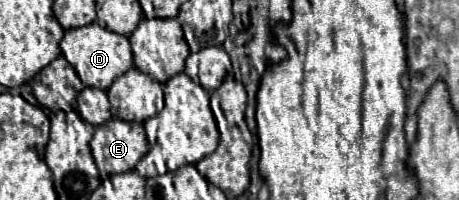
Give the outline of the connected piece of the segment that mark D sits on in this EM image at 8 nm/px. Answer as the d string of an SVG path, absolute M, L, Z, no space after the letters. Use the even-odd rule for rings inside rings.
M98 23L66 31L64 39L60 43L60 49L62 49L62 55L66 57L66 61L76 69L78 77L82 79L82 83L86 87L96 87L96 89L106 91L116 77L120 77L122 73L126 73L128 69L134 67L128 37L112 33L104 27L100 27Z

